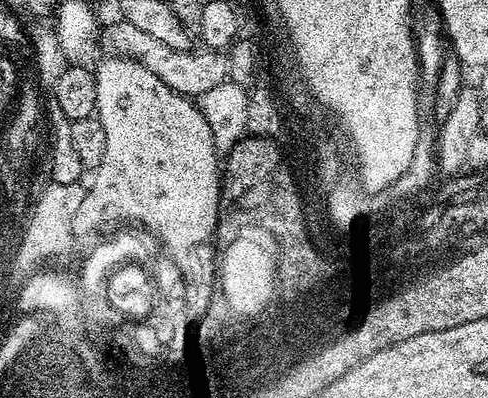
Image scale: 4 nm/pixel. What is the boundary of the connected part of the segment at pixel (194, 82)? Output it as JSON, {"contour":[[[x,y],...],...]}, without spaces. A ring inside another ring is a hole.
{"contour":[[[117,19],[117,22],[106,28],[104,26],[99,33],[100,39],[106,54],[140,62],[174,91],[191,99],[200,97],[228,80],[228,56],[224,52],[203,49],[201,53],[189,53],[183,49],[171,48],[124,19]]]}

